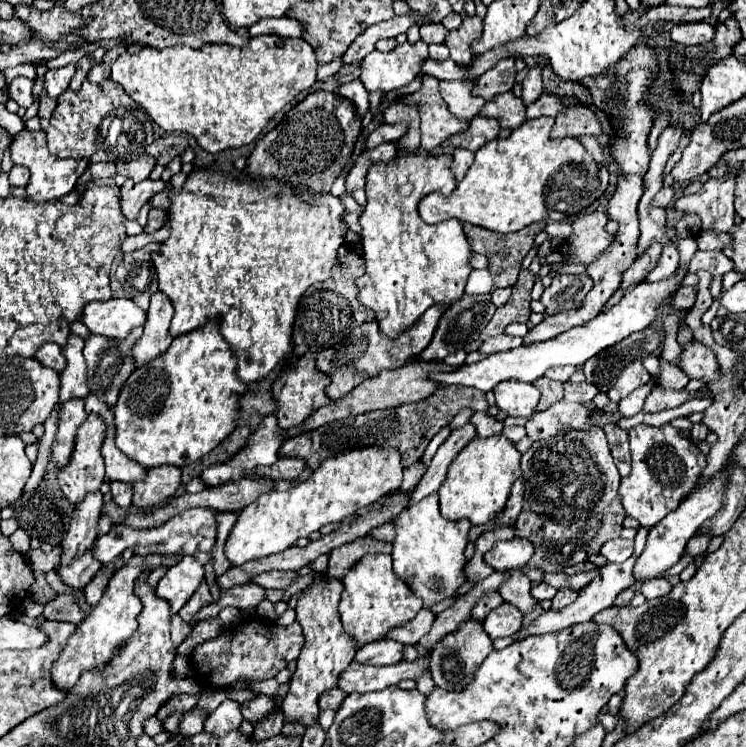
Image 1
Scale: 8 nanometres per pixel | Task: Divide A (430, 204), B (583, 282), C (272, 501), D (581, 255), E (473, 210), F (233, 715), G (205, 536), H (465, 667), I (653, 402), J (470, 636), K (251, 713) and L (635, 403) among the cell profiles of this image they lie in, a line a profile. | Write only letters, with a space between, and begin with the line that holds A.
A E
B
C
D
F
G
H J
I
K
L

